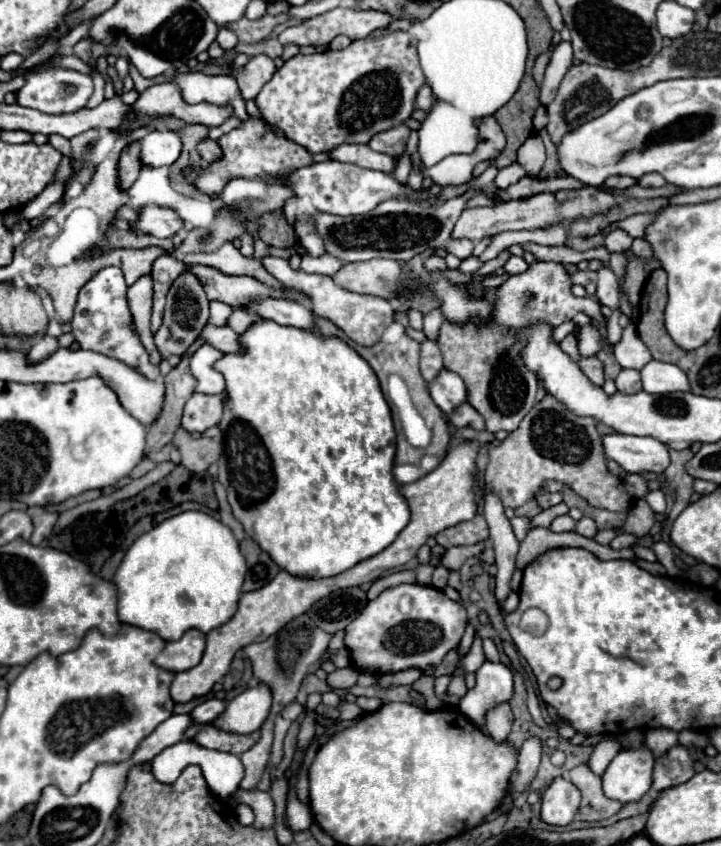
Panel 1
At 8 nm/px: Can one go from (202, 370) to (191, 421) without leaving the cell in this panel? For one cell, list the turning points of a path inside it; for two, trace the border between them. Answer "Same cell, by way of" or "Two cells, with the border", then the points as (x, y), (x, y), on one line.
Two cells, with the border (195, 393), (214, 395), (225, 391)

